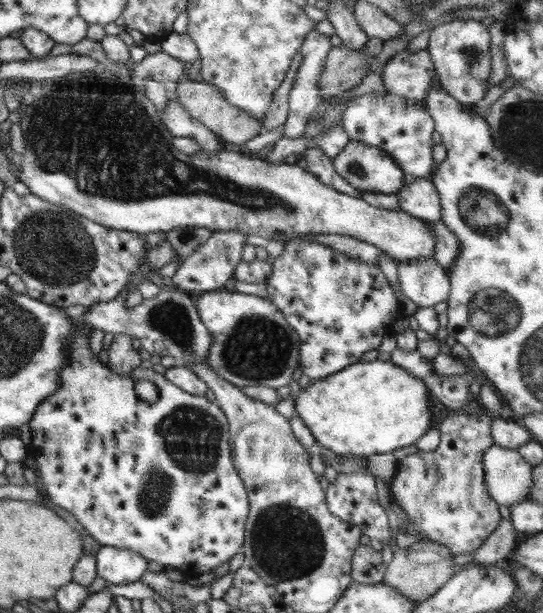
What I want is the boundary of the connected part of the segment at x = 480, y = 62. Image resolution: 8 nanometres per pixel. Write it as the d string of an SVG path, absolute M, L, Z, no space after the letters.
M456 20L432 29L428 43L426 51L433 61L442 89L468 108L483 99L492 70L488 28L479 21Z

